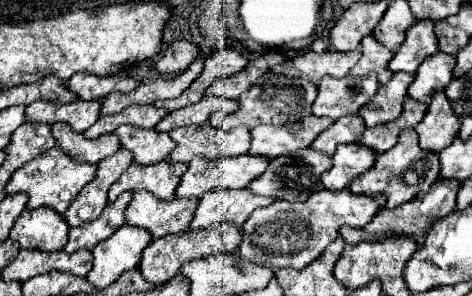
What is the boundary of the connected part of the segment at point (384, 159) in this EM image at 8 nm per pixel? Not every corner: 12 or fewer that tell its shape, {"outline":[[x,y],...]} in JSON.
{"outline":[[413,128],[351,182],[395,208],[439,180],[439,154]]}

